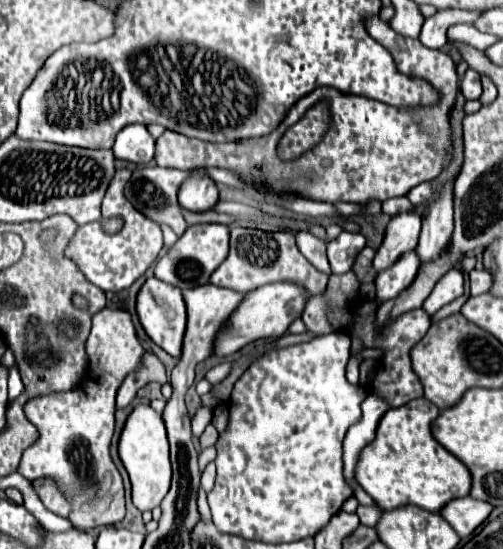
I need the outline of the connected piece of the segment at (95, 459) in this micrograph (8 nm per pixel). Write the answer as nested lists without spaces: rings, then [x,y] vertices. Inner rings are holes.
[[[104,307],[92,317],[92,331],[86,341],[86,353],[88,369],[80,387],[74,391],[38,395],[24,405],[24,413],[28,421],[36,426],[39,435],[24,451],[18,465],[18,473],[28,481],[56,481],[58,489],[70,503],[68,519],[78,529],[114,525],[124,519],[126,509],[122,477],[112,463],[108,449],[115,429],[116,391],[124,377],[136,369],[144,349],[136,337],[130,315],[124,309]]]

